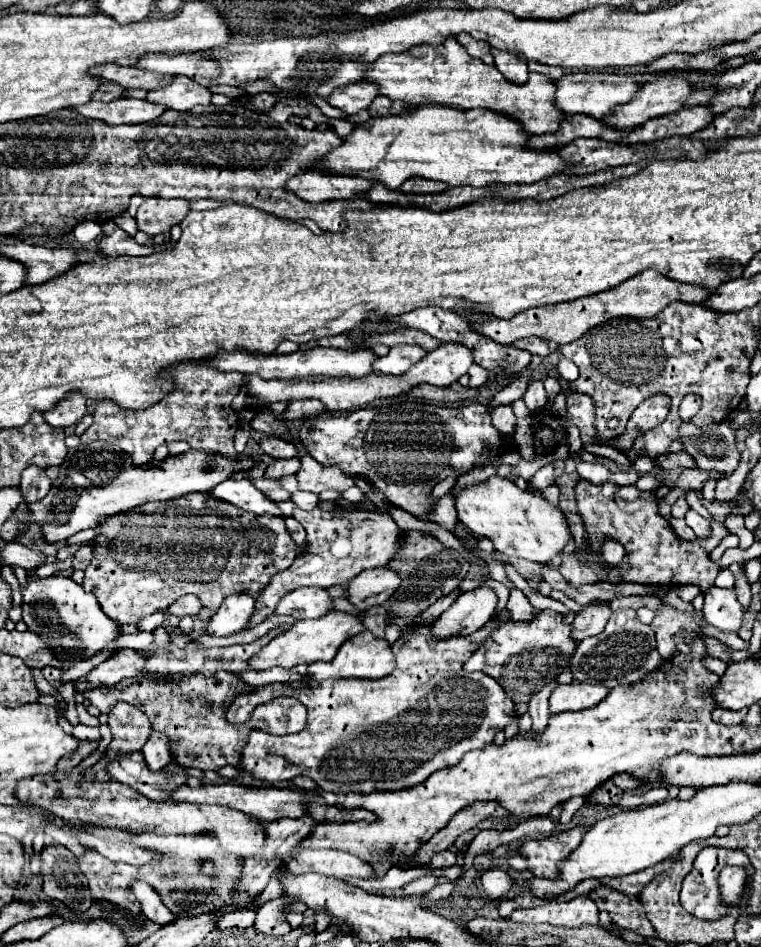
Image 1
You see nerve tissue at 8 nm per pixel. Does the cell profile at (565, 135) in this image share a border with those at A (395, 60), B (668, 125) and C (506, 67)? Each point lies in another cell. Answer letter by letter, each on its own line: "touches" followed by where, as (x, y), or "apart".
A: touches (550, 132)
B: touches (627, 135)
C: apart

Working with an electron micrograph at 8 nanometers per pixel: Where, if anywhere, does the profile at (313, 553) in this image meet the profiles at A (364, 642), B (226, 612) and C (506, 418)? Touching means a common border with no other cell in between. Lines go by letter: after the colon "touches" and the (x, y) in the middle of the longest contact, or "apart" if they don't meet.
A: apart
B: touches (254, 609)
C: apart

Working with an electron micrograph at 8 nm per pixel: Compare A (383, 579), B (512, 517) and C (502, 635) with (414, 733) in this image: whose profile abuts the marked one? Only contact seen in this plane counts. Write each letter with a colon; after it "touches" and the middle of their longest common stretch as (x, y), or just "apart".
A: apart
B: apart
C: touches (486, 672)

